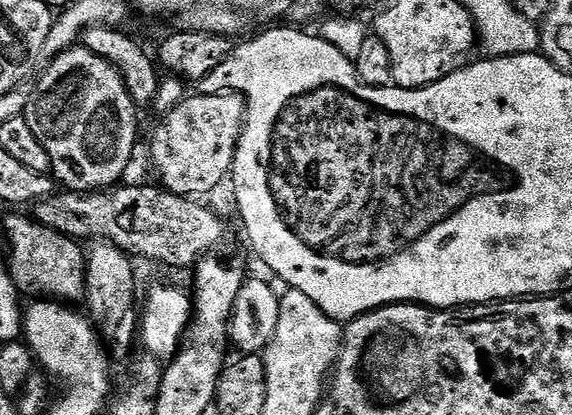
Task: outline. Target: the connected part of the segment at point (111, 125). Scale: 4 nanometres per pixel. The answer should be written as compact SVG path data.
M84 46L66 48L50 63L47 73L38 77L39 89L30 93L25 115L29 126L33 126L33 134L41 138L41 146L49 150L51 172L64 189L72 192L93 192L116 187L131 164L135 139L139 136L139 120L135 117L137 107L122 74L105 58Z

